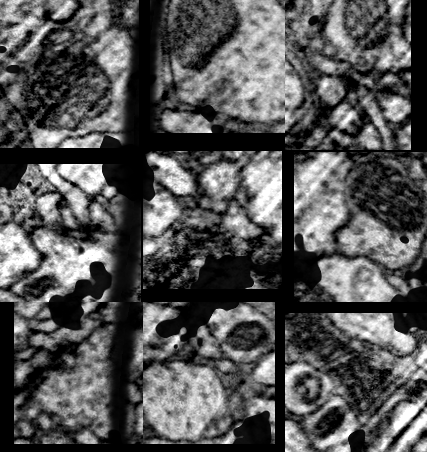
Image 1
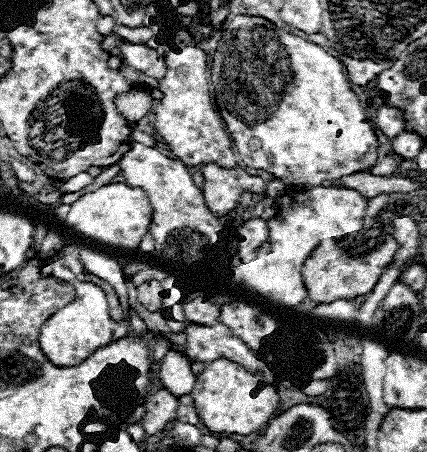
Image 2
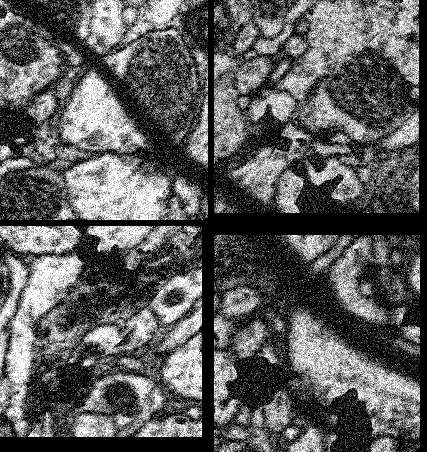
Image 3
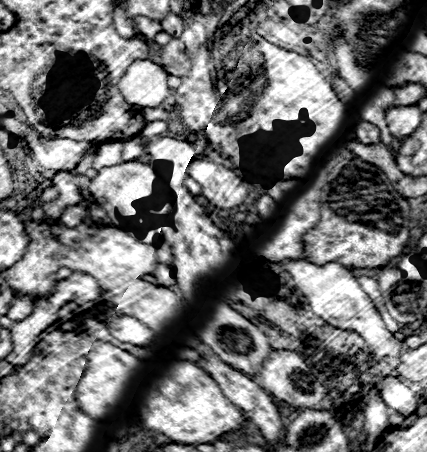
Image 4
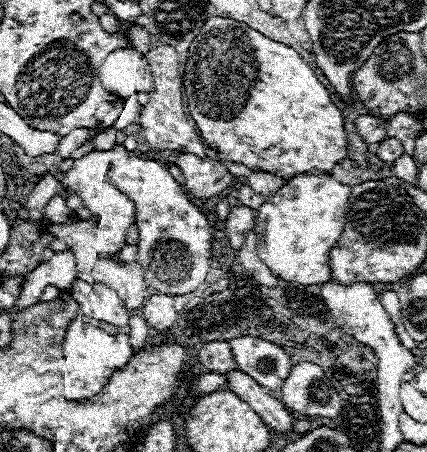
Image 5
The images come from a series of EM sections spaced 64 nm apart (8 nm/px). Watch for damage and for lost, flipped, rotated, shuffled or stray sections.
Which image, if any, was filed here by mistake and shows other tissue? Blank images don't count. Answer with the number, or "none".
none

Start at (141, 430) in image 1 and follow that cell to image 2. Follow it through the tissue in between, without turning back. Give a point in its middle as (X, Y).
(157, 410)

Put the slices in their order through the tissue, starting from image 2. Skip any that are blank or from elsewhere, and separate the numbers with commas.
2, 3, 5, 4, 1

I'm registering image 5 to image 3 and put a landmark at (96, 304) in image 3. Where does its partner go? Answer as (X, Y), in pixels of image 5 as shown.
(314, 339)

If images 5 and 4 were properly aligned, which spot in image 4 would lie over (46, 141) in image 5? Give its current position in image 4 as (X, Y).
(64, 153)

